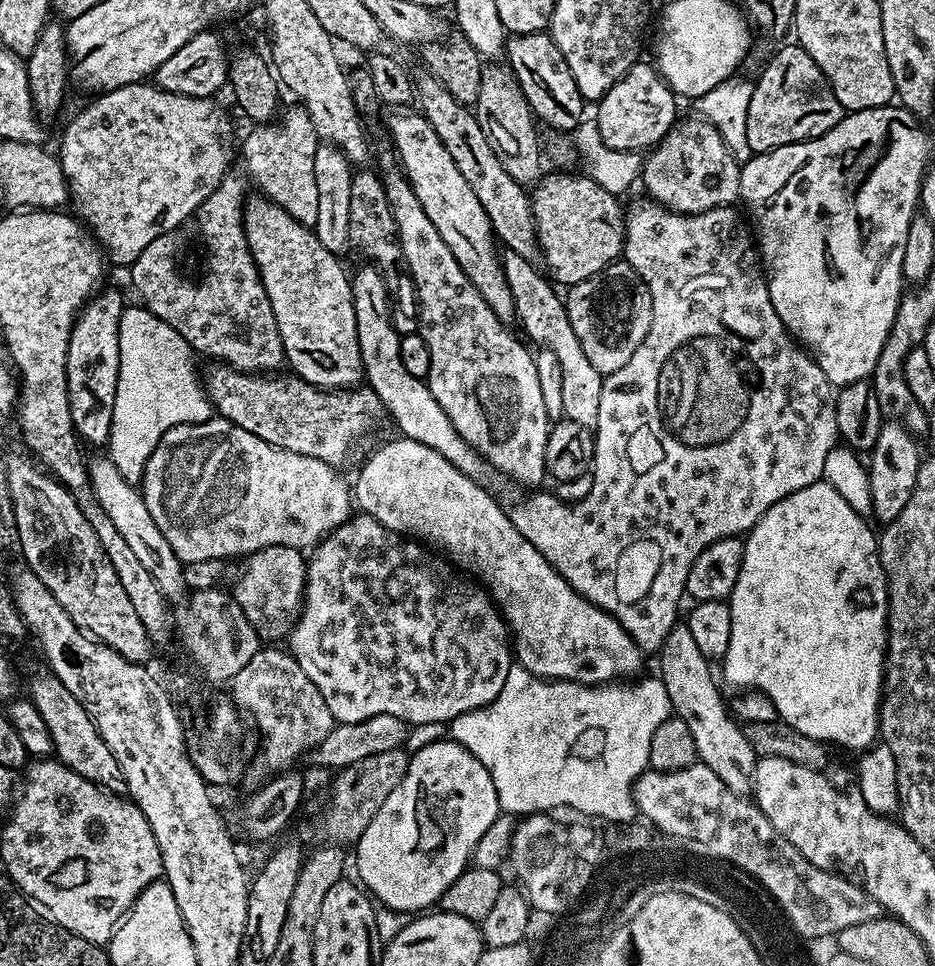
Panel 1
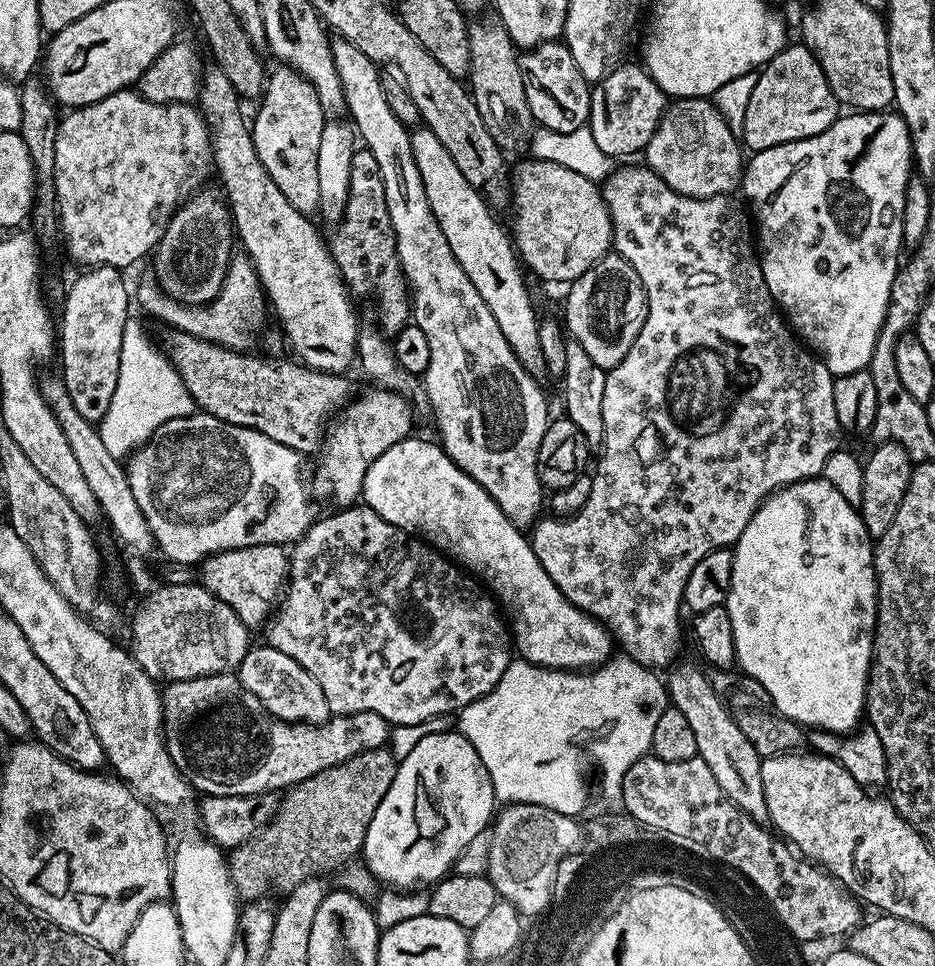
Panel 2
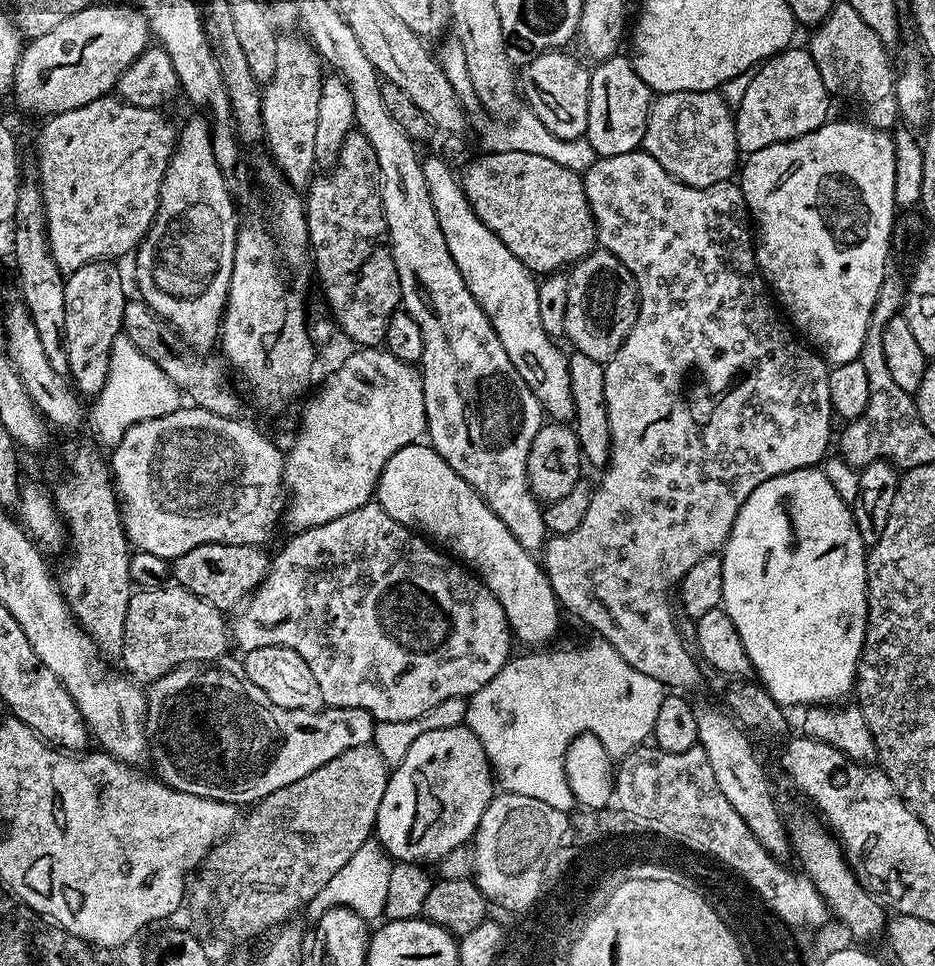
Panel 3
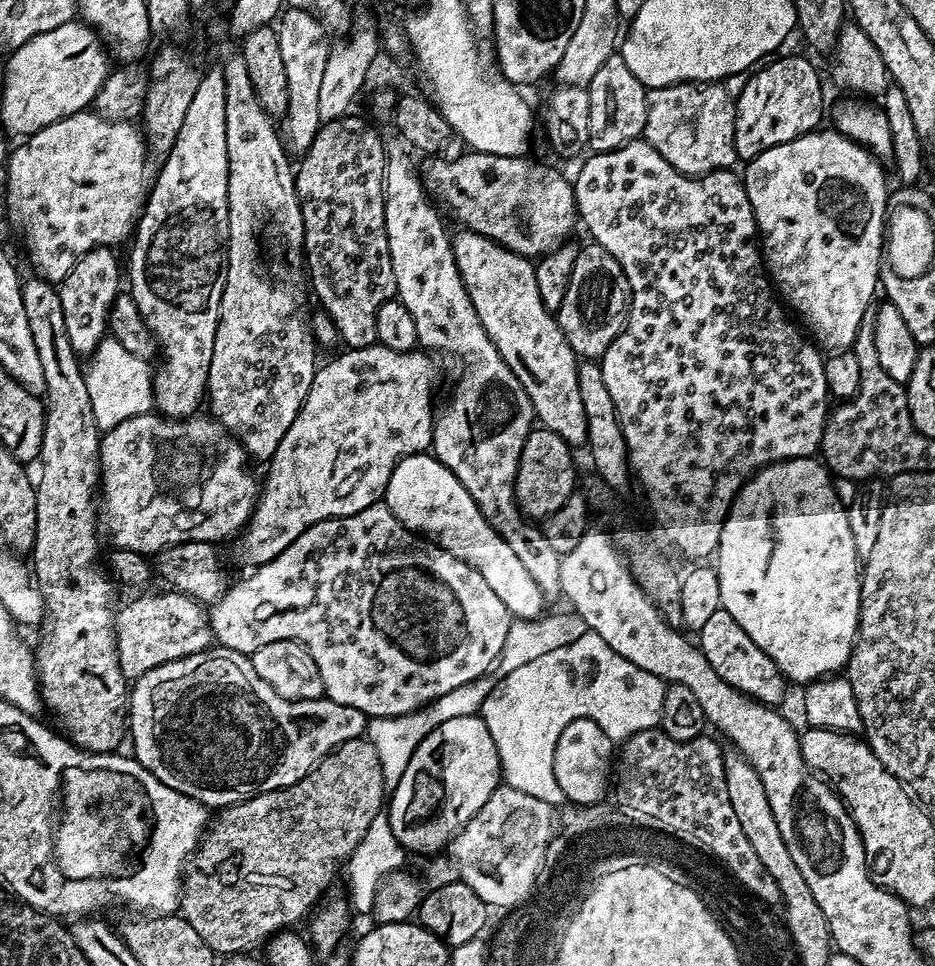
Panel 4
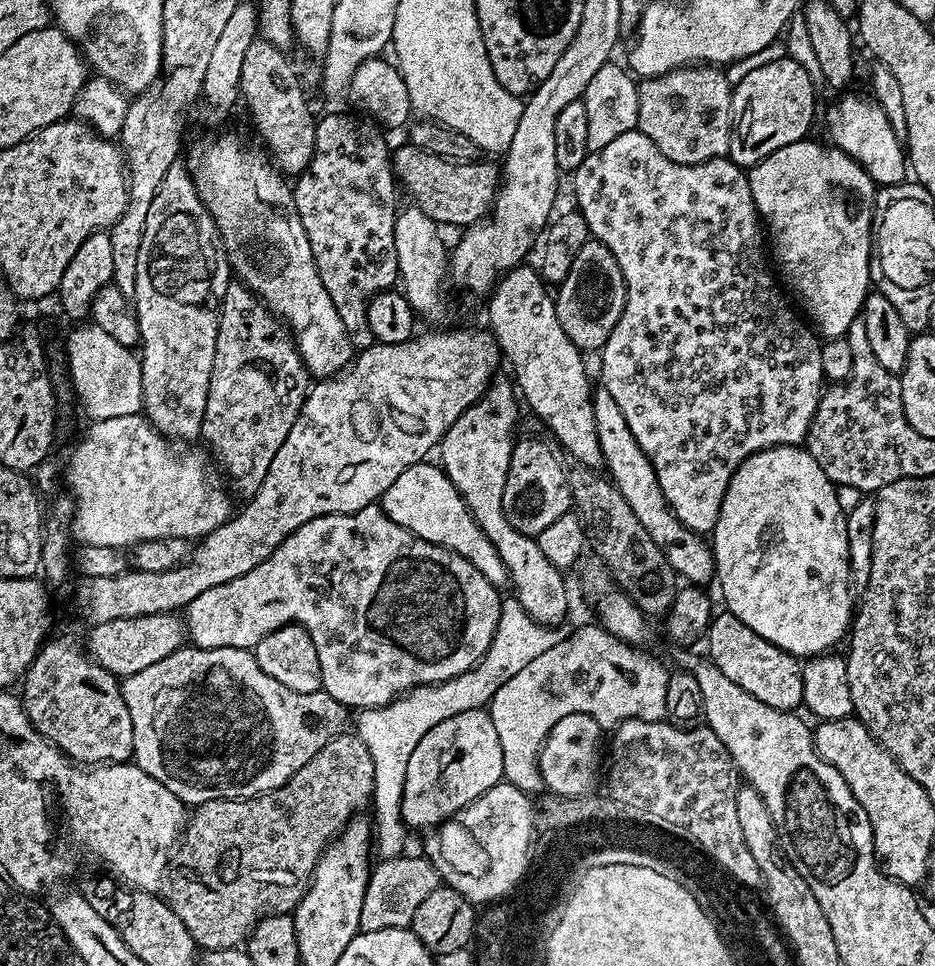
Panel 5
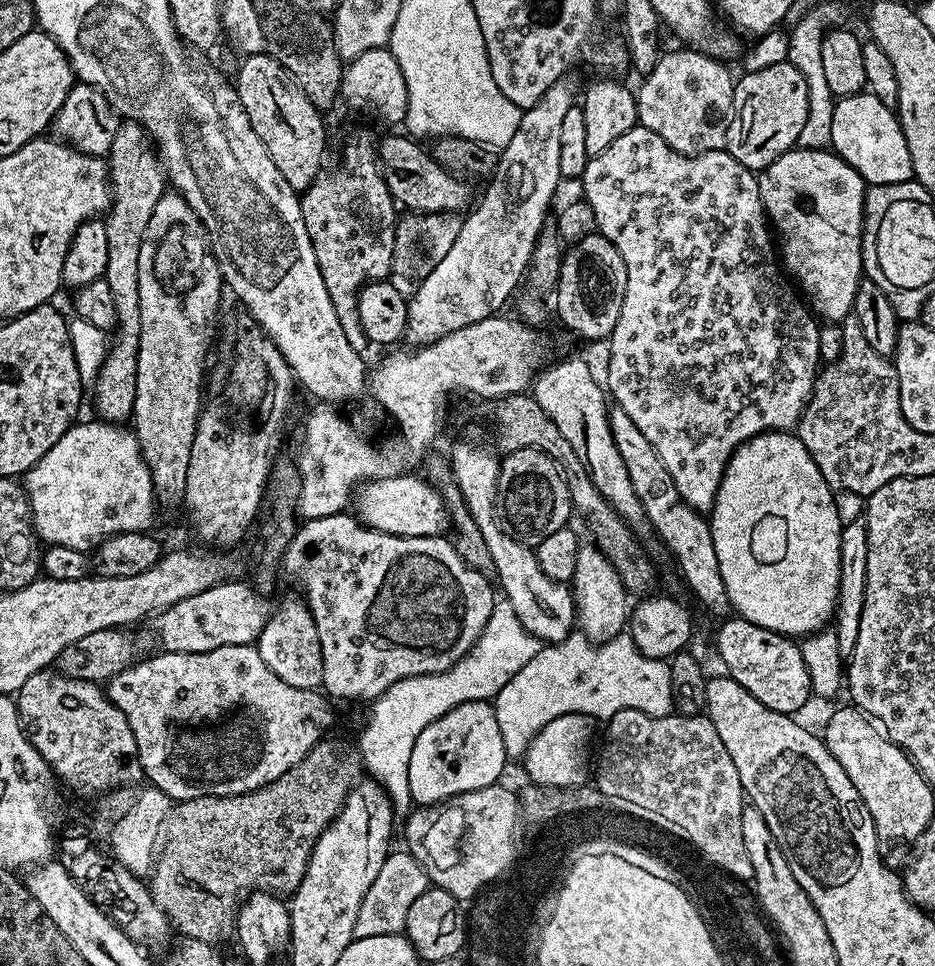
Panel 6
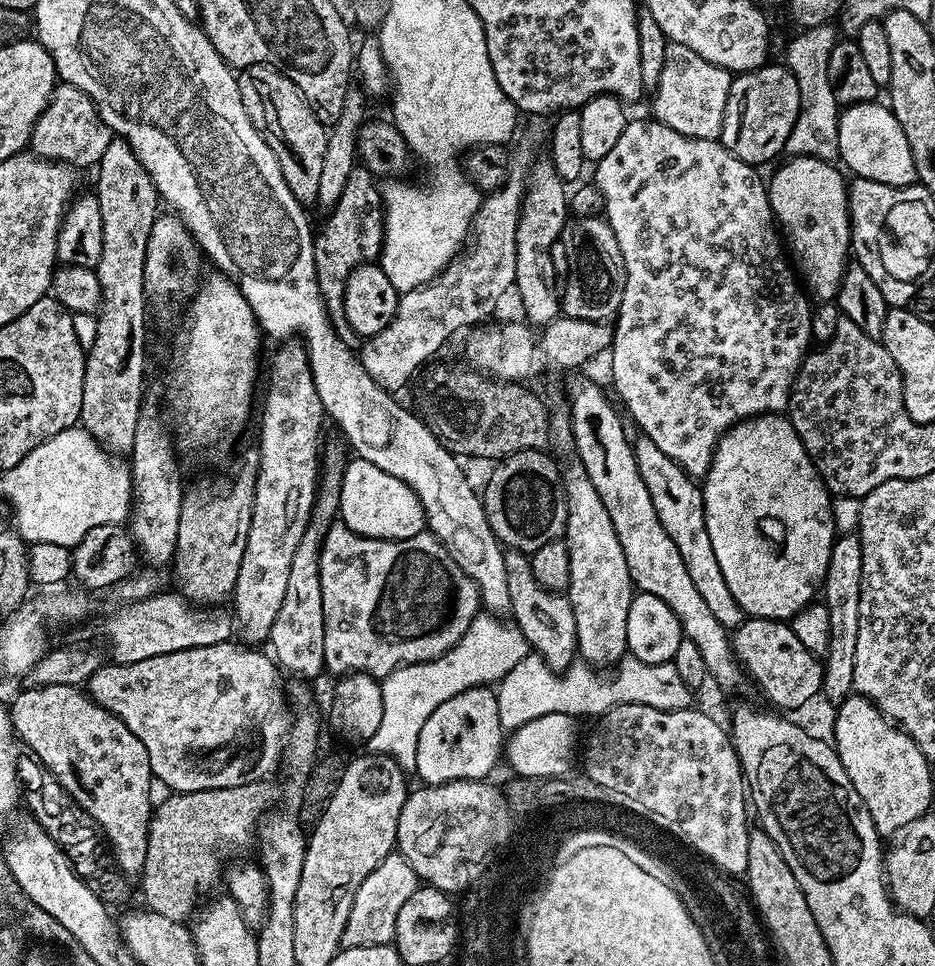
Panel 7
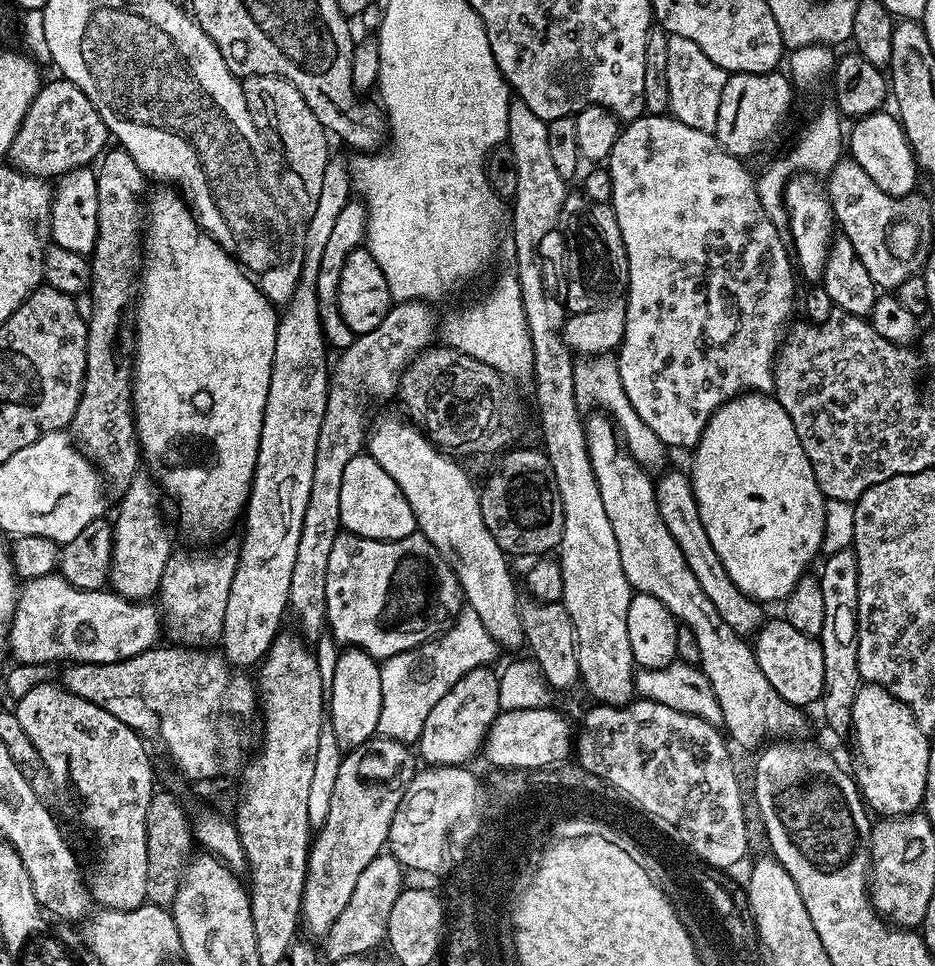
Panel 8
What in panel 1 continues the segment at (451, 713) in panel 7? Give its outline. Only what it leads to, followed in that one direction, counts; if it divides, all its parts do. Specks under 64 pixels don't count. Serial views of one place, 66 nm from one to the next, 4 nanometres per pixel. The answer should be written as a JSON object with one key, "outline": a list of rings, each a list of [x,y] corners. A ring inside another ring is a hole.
{"outline":[[[457,740],[432,741],[411,753],[402,782],[390,790],[390,798],[356,841],[359,883],[383,907],[423,913],[439,905],[442,894],[469,867],[478,838],[499,815],[498,794],[486,766]]]}

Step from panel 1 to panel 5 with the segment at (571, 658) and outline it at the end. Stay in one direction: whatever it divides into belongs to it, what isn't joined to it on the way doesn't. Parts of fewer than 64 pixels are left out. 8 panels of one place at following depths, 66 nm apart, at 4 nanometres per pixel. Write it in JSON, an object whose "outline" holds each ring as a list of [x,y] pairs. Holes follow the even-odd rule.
{"outline":[[[421,462],[410,466],[402,470],[398,478],[394,478],[394,486],[390,486],[390,490],[386,490],[382,497],[385,515],[418,538],[448,548],[451,552],[466,558],[491,584],[507,585],[508,571],[502,558],[498,558],[498,550],[490,542],[490,538],[482,534],[478,522],[473,518],[471,510],[458,494],[458,490],[450,482],[443,467],[428,463],[432,462]]]}

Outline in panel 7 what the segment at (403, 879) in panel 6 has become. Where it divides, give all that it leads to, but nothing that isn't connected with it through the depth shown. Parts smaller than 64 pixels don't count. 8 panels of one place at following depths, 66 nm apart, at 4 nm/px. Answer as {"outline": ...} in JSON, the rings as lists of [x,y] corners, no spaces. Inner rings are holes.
{"outline":[[[393,852],[382,860],[366,876],[366,879],[354,896],[354,906],[343,931],[341,947],[343,949],[358,946],[389,944],[393,941],[394,928],[397,925],[398,913],[403,903],[410,898],[414,890],[420,886],[420,879],[415,870],[399,852]]]}

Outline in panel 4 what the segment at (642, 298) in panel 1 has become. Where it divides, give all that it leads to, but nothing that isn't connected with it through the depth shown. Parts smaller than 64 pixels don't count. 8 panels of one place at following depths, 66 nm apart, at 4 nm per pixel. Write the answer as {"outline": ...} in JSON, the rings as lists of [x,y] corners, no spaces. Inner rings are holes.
{"outline":[[[588,242],[581,247],[578,258],[574,258],[574,274],[570,274],[566,298],[555,318],[577,357],[599,358],[624,329],[631,302],[632,291],[626,282],[626,274],[622,266],[618,266],[614,254],[598,243]]]}

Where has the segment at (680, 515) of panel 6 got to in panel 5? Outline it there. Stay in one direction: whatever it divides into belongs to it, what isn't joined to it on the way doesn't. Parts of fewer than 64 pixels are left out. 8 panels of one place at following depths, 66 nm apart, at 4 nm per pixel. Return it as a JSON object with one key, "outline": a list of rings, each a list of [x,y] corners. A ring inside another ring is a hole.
{"outline":[[[600,386],[593,391],[594,426],[598,426],[598,444],[604,459],[603,467],[616,489],[626,498],[630,510],[634,510],[638,522],[646,526],[646,534],[664,551],[670,566],[681,581],[692,586],[708,586],[713,583],[716,574],[716,559],[712,557],[712,545],[701,533],[691,532],[685,524],[672,513],[666,498],[658,486],[654,466],[650,458],[638,446],[630,426],[626,426],[626,414],[622,414],[618,402],[614,402],[610,390]]]}

